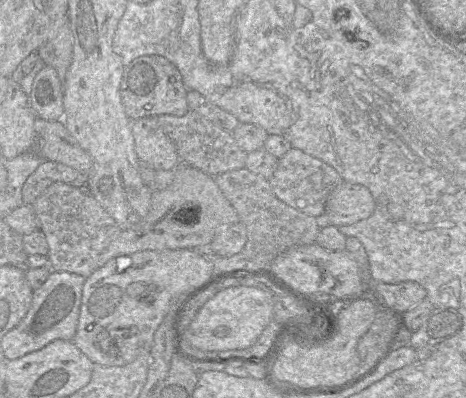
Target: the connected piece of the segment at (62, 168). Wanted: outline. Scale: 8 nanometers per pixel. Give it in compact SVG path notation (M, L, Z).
M43 160L22 188L24 205L32 205L55 182L63 182L89 192L88 175L64 164Z

